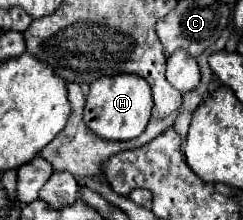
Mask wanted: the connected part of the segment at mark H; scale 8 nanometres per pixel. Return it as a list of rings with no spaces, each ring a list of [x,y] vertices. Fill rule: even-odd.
[[[121,74],[121,76],[105,76],[91,84],[91,90],[87,94],[83,120],[91,132],[95,132],[99,138],[105,140],[131,140],[137,138],[149,118],[153,108],[153,96],[149,84],[141,76],[133,74]]]

